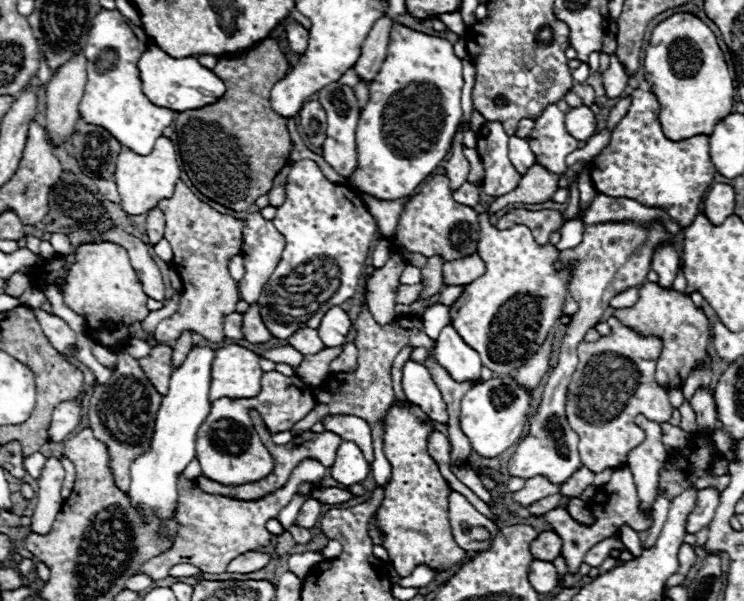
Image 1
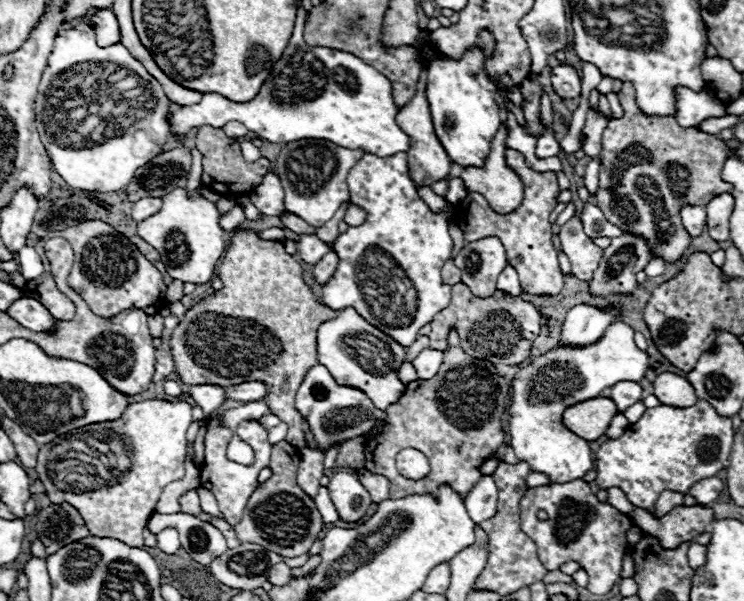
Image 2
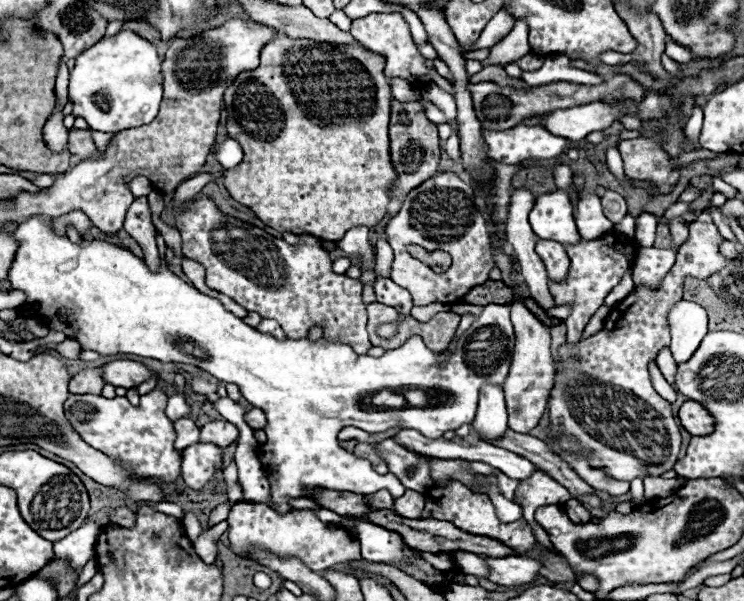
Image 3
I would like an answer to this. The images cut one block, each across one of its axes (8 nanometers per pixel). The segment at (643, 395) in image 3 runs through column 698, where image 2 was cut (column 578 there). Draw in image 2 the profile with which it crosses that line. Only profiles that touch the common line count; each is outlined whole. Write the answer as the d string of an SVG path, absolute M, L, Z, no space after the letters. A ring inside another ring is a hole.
M574 216L560 228L560 240L564 254L570 258L572 274L580 280L590 280L600 264L602 248L598 248L590 236L586 236L580 216Z

